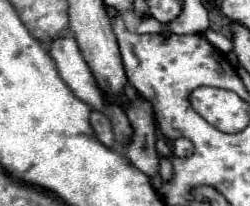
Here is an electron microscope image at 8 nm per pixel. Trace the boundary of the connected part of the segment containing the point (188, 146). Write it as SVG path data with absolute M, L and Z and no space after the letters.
M176 139L174 141L174 155L176 157L188 157L194 153L194 145L188 139Z

